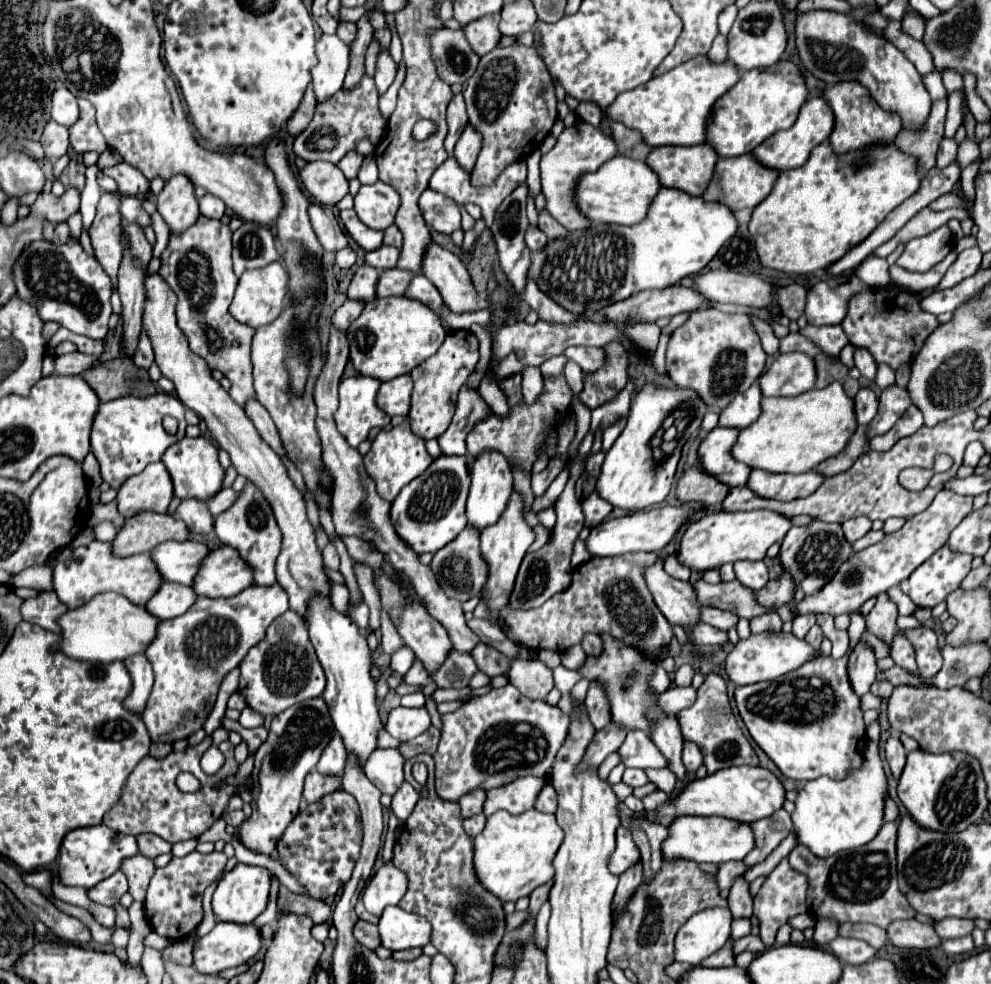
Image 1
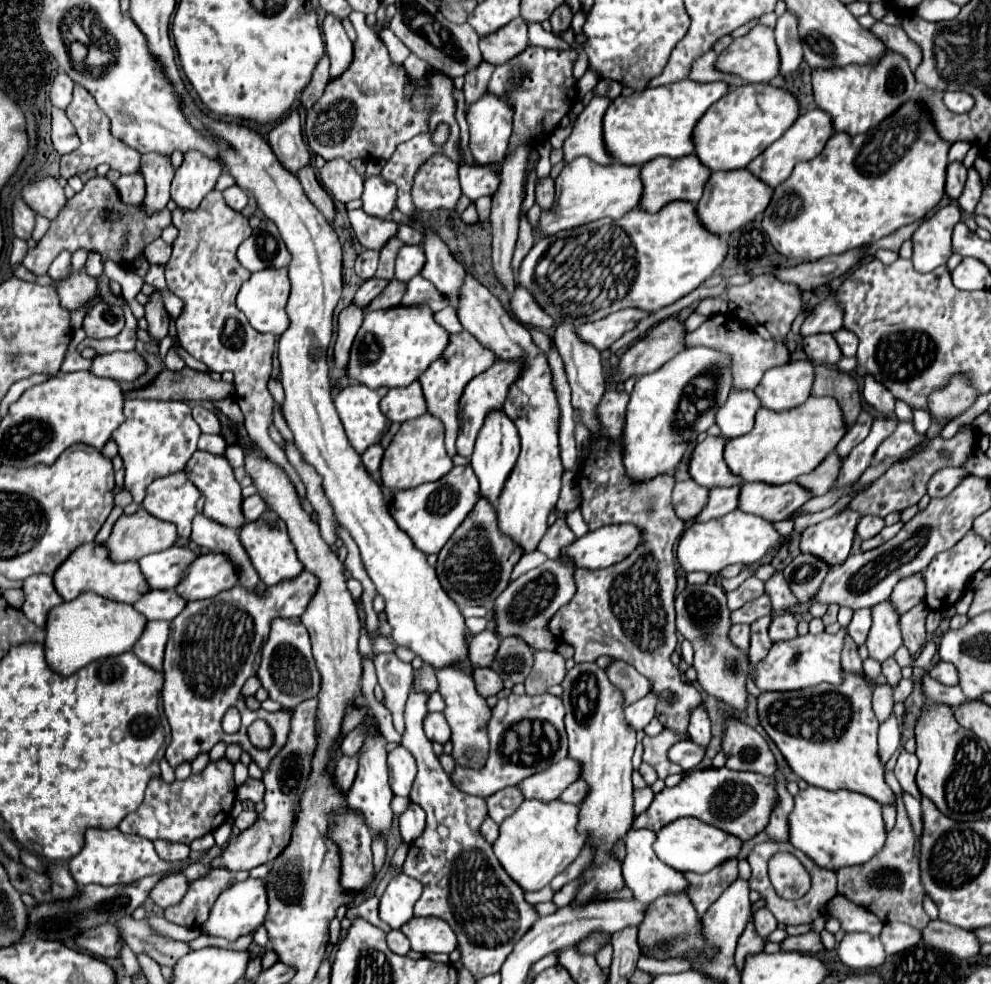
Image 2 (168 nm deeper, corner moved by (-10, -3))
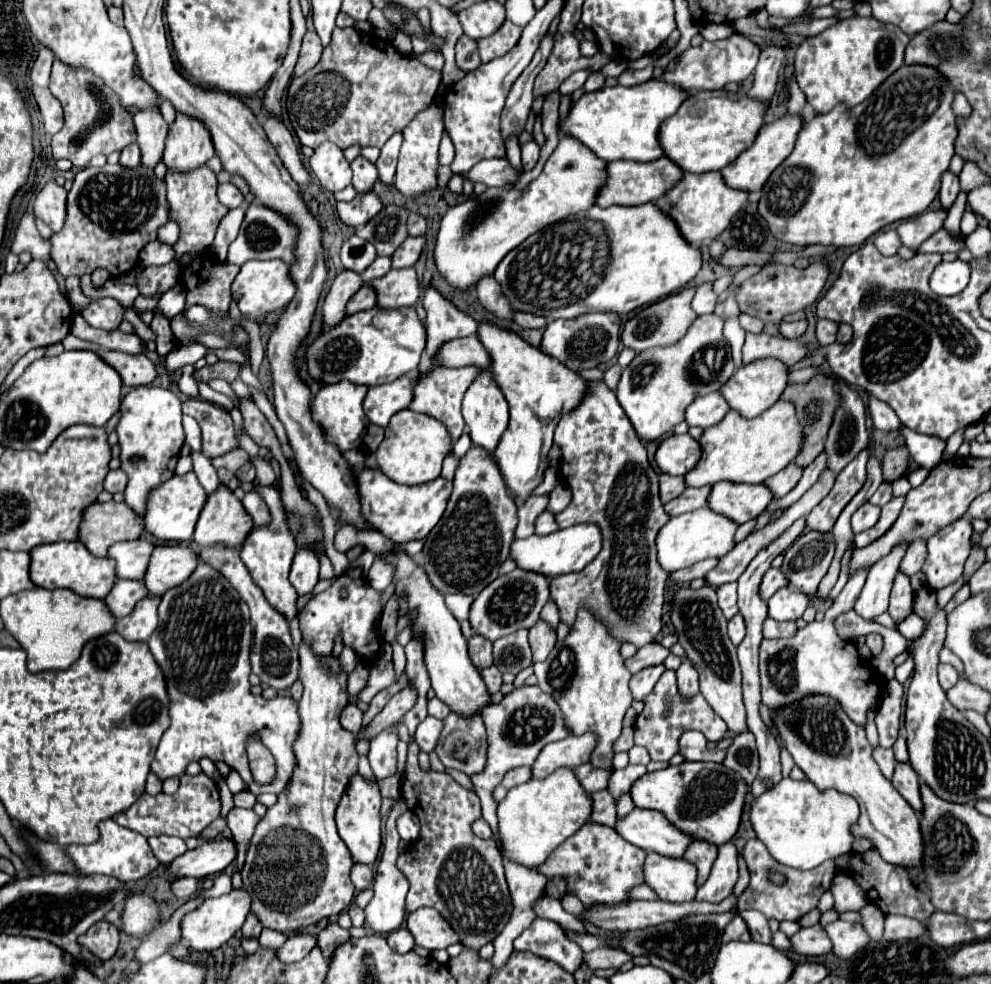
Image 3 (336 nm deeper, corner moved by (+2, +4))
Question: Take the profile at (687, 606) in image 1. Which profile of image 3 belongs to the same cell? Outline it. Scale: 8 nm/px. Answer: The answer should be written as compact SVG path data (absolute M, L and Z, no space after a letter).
M709 584L699 590L681 586L671 598L671 622L675 626L675 634L679 636L679 644L685 648L687 658L699 672L701 694L705 700L727 722L729 730L737 734L745 732L747 722L741 696L741 668L737 662L737 648L727 636L727 618L717 604L717 590Z

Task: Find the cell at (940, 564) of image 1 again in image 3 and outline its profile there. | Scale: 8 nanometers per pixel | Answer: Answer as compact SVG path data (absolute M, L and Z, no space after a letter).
M959 518L959 522L953 522L943 534L935 534L935 538L927 542L927 560L921 572L931 590L937 592L963 574L963 564L971 552L971 534L971 522Z

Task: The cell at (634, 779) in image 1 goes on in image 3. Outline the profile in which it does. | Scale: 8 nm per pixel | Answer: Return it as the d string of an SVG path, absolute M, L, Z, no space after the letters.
M633 746L629 750L629 764L643 764L643 766L647 766L649 762L651 762L651 758L649 758L649 754L643 748Z

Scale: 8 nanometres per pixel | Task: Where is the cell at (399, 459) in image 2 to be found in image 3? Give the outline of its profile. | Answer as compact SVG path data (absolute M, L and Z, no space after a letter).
M405 408L397 412L387 424L385 440L377 448L375 456L377 456L377 466L385 476L389 476L399 484L413 486L429 482L435 476L439 476L441 462L449 450L451 450L451 438L447 434L447 428L439 420Z

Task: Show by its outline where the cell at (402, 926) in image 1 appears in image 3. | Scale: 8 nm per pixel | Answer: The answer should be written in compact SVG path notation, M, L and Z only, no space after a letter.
M419 908L411 912L407 918L407 930L413 934L417 946L431 952L459 942L457 934L435 908Z

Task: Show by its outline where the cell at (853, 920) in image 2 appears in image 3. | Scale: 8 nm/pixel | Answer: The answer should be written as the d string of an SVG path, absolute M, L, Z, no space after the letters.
M867 904L867 908L863 908L859 914L861 914L861 926L867 930L871 940L879 940L883 934L885 914L875 904Z

